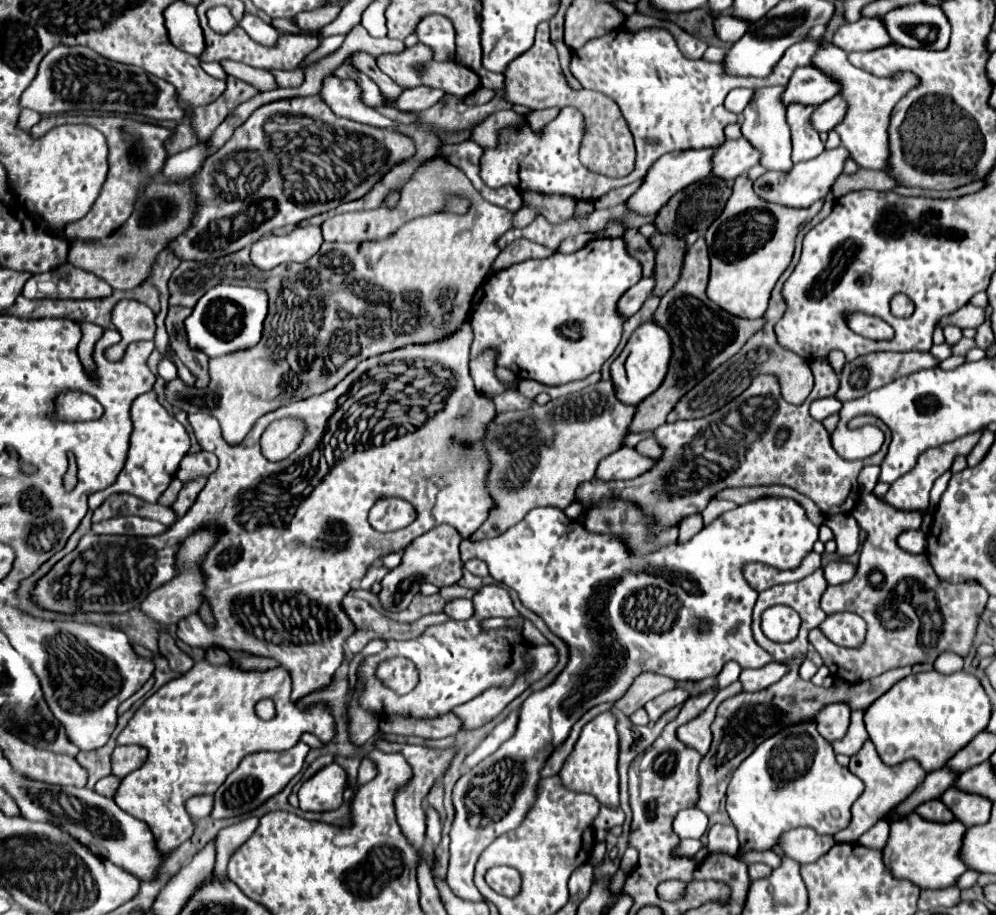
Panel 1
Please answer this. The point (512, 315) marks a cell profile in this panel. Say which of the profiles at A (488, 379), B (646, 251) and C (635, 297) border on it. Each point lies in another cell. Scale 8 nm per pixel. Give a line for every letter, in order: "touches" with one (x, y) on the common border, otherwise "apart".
A: touches (488, 349)
B: touches (633, 257)
C: touches (620, 298)

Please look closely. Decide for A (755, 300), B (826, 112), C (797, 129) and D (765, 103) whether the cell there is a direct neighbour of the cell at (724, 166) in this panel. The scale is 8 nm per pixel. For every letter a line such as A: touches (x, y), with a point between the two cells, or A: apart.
A: touches (737, 177)
B: apart
C: apart
D: touches (754, 147)

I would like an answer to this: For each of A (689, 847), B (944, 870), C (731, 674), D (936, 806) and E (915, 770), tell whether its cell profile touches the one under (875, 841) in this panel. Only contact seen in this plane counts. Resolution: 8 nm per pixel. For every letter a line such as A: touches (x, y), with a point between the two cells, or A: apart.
A: apart
B: touches (888, 836)
C: apart
D: apart
E: touches (869, 828)

